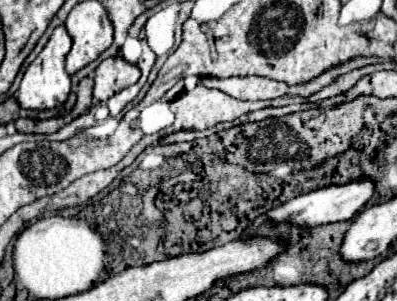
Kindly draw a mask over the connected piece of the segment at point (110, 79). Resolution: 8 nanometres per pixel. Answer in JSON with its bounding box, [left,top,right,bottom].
[94,56,140,100]

